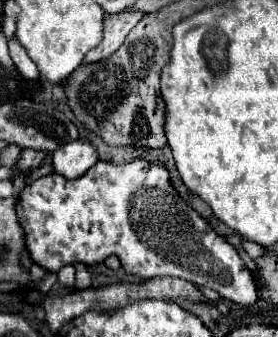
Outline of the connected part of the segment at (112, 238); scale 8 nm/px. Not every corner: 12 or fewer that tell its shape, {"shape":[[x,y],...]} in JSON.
{"shape":[[97,161],[17,201],[47,271],[117,255],[243,307],[237,249],[165,167]]}

